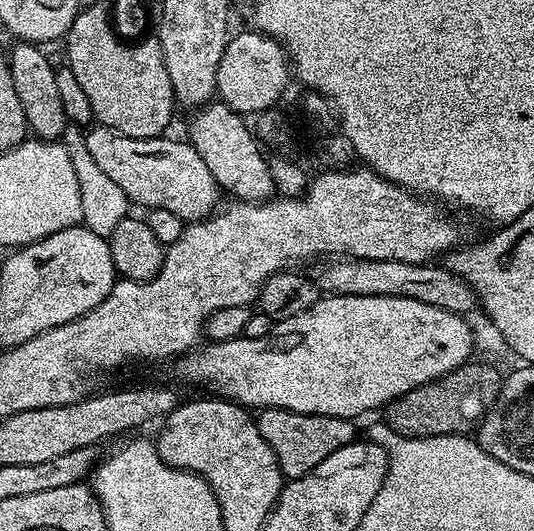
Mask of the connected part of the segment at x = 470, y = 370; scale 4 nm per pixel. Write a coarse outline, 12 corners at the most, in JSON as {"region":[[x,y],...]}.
{"region":[[465,362],[385,406],[400,437],[459,436],[491,409],[501,370]]}

